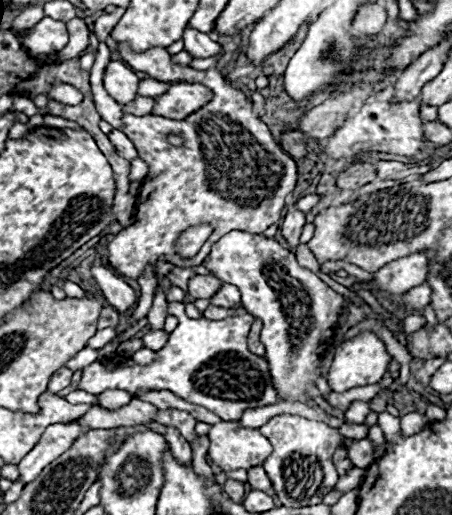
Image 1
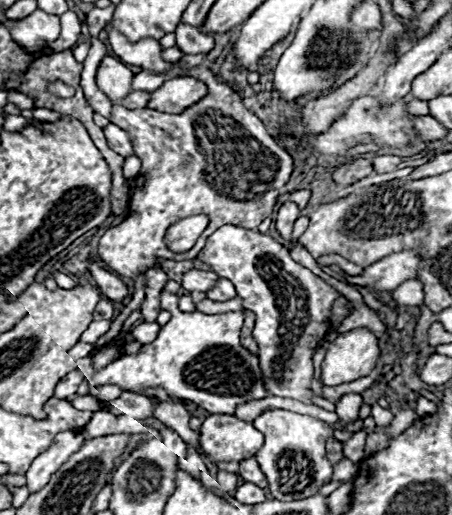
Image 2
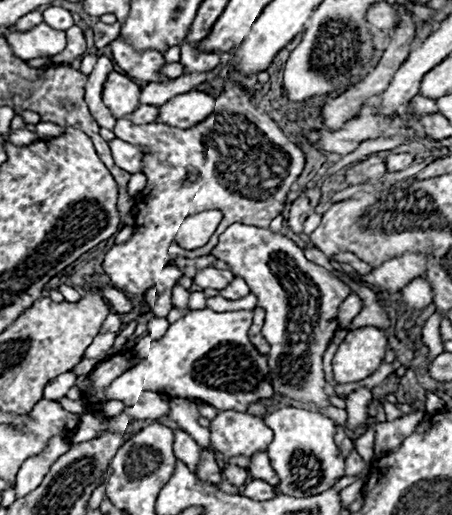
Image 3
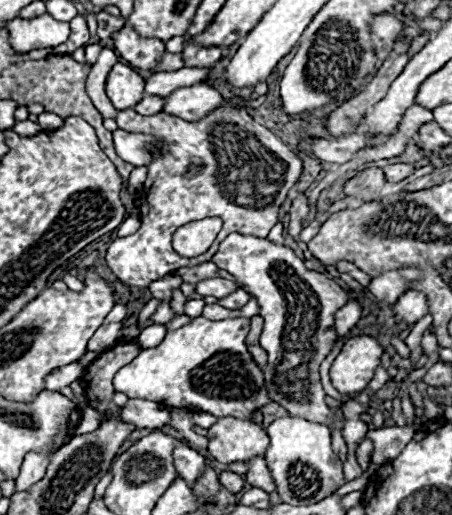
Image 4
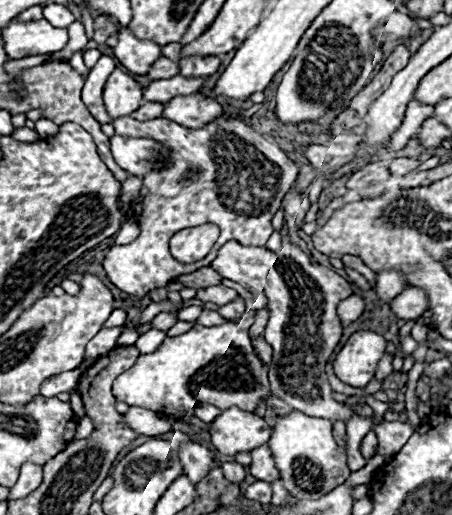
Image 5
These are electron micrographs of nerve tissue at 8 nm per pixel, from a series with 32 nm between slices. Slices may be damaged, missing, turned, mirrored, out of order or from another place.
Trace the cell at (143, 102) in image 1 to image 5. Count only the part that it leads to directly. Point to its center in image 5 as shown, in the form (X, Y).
(149, 111)

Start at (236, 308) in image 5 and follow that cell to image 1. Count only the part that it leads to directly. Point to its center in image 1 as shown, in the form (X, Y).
(229, 295)

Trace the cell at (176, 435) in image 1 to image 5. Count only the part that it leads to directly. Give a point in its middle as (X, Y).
(197, 460)

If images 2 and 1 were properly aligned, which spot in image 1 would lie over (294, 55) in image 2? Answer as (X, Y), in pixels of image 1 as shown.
(302, 61)

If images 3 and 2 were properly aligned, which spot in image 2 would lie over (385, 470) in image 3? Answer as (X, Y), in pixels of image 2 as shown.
(374, 473)

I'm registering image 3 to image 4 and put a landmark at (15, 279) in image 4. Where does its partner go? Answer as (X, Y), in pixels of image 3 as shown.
(12, 288)

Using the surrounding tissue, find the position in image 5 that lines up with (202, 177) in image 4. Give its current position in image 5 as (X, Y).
(199, 184)

